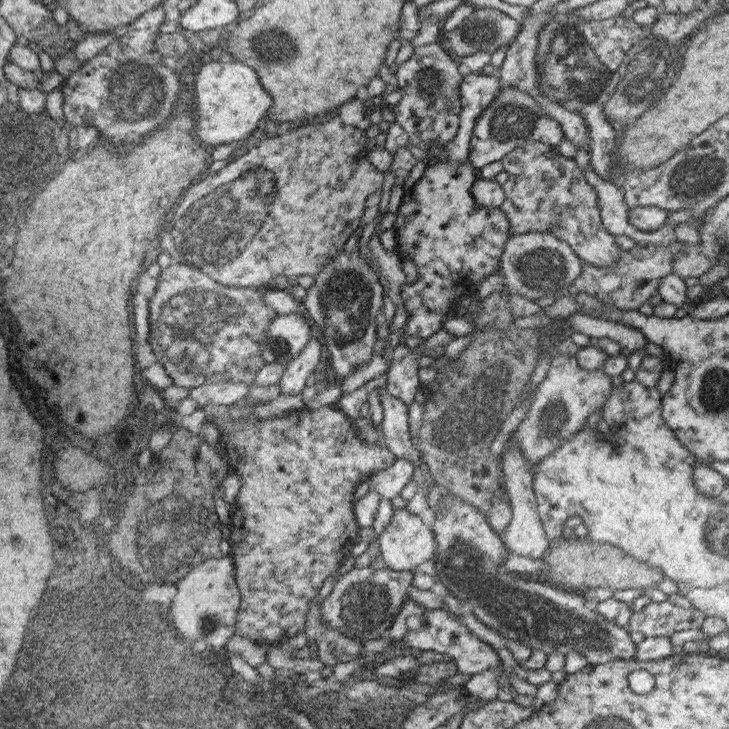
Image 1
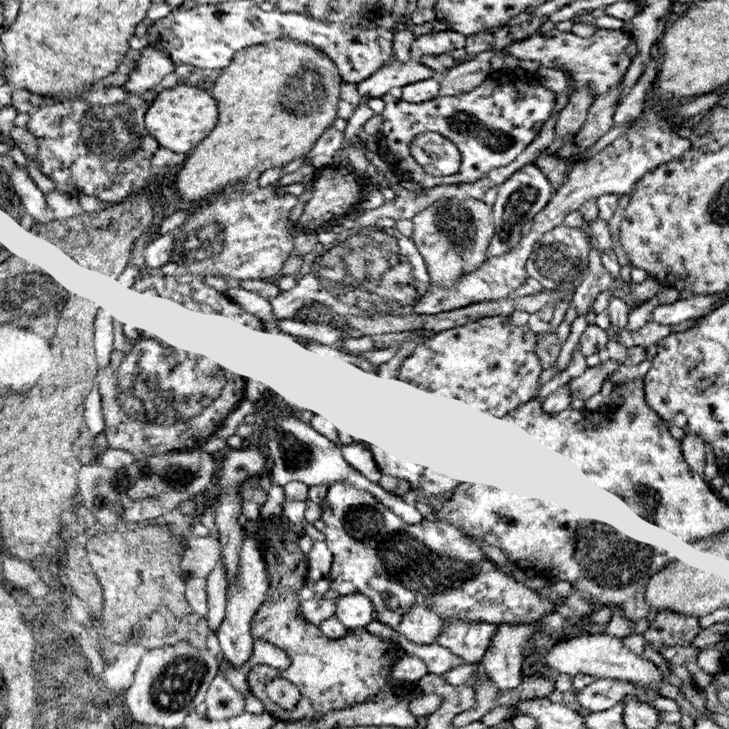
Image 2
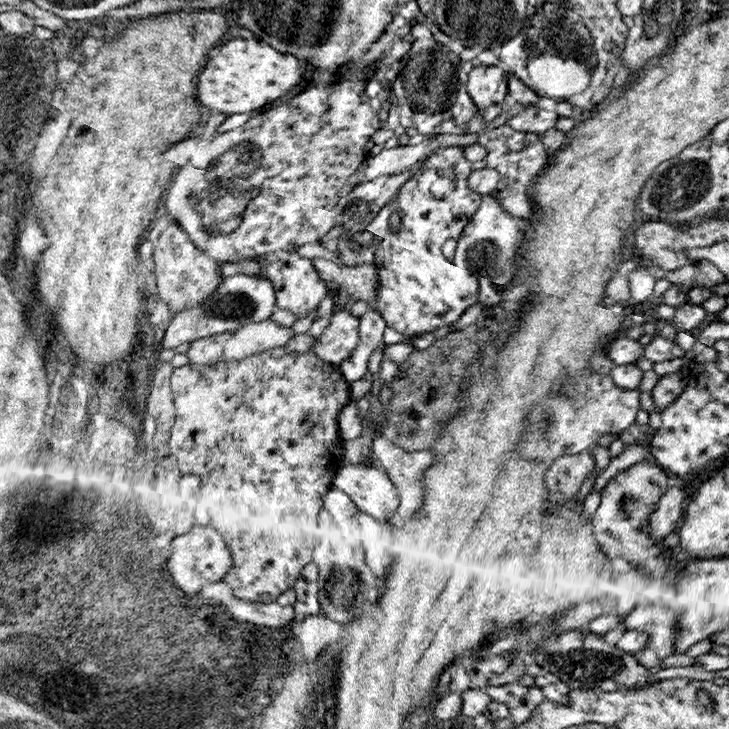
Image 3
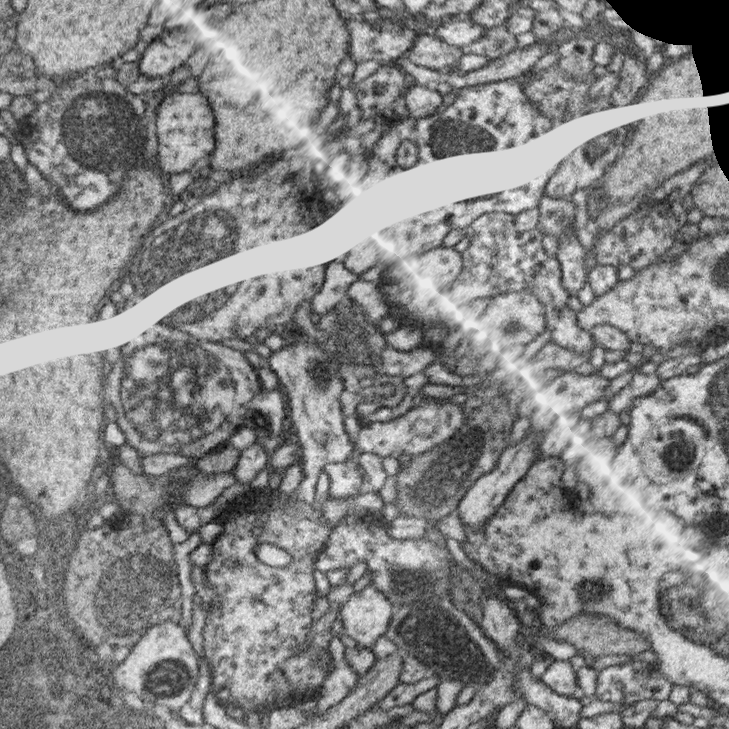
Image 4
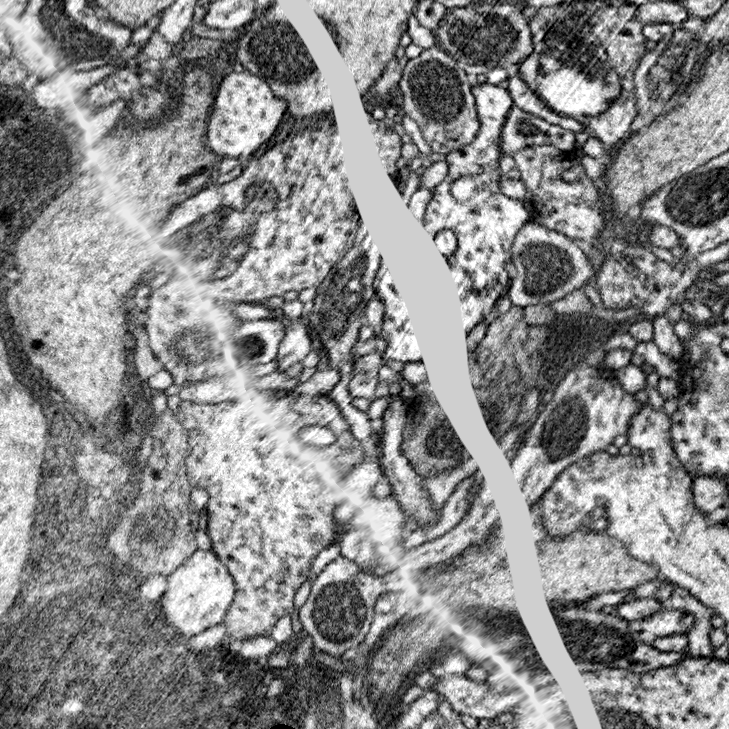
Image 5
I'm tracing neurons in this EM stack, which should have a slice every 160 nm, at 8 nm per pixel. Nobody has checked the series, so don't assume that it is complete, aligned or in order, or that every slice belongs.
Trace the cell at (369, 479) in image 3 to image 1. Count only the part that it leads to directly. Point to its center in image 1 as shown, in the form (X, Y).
(407, 543)

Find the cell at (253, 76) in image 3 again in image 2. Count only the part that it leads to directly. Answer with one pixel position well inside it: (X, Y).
(181, 118)

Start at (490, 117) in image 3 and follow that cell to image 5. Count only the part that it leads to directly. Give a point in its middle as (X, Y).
(465, 289)

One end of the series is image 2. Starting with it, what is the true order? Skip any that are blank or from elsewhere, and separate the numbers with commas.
2, 4, 1, 5, 3

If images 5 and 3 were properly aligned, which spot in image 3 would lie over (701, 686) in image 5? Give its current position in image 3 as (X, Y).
(671, 706)

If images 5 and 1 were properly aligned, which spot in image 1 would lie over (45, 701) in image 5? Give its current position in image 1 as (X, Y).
(82, 686)

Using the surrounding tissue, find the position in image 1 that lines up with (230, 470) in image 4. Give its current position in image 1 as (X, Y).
(259, 409)

